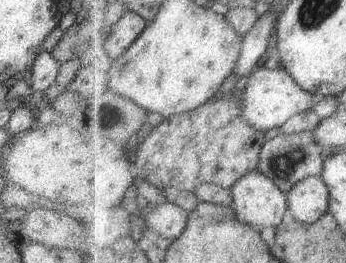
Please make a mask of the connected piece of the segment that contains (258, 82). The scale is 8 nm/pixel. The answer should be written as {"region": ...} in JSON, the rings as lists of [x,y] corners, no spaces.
{"region":[[[264,66],[257,69],[245,90],[243,116],[247,116],[247,122],[255,124],[255,128],[259,128],[263,132],[267,132],[271,128],[281,128],[295,114],[313,112],[315,104],[319,104],[319,97],[304,89],[298,80],[295,80],[291,71],[284,66],[278,69],[269,69]]]}

